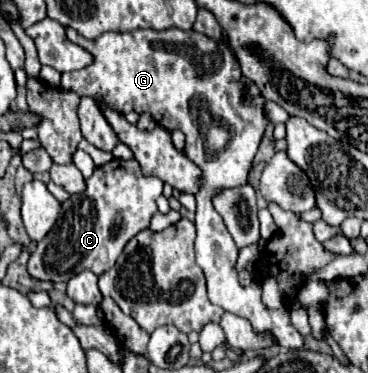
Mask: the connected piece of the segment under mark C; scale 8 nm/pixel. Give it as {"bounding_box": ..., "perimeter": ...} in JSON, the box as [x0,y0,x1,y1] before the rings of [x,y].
{"bounding_box":[28,160,162,282],"perimeter":[[[112,160],[98,166],[94,174],[86,178],[86,192],[70,194],[70,198],[62,202],[62,212],[54,228],[44,240],[32,246],[28,260],[30,276],[38,280],[68,282],[74,274],[86,268],[98,276],[110,270],[124,246],[138,232],[148,228],[160,194],[162,182],[158,178],[146,178],[136,160]]]}

